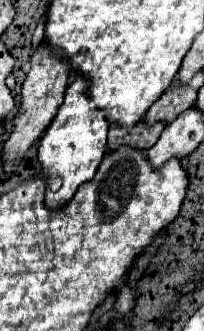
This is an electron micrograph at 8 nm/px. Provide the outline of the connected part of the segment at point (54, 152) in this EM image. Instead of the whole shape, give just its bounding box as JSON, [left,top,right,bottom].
[37,78,113,210]

